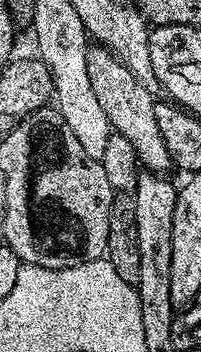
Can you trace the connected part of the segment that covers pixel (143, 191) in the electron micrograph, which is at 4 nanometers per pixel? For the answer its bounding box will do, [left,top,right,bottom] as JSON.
[132,171,178,334]

